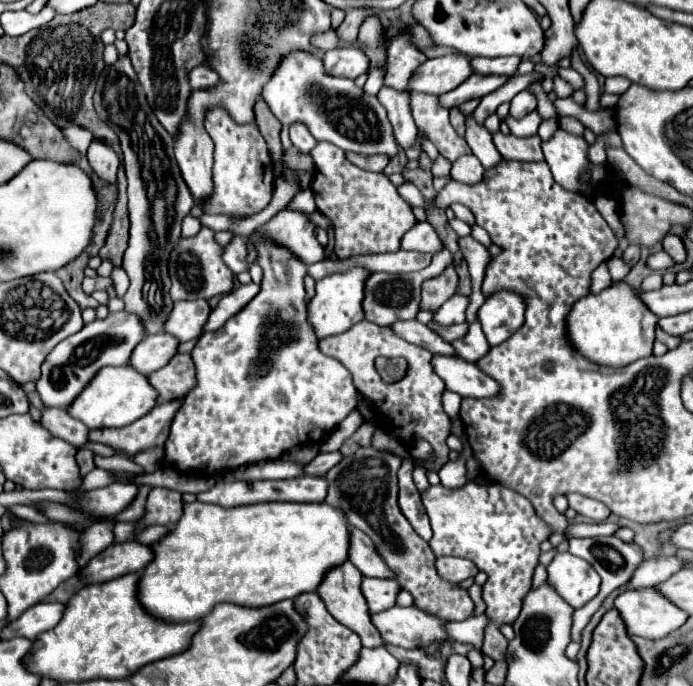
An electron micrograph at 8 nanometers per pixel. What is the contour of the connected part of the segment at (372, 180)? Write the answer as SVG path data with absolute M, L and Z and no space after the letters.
M317 143L311 157L315 163L311 189L317 209L333 223L337 259L399 251L403 235L417 219L411 207L397 195L395 185L383 173L369 173L355 167L345 159L345 153L331 143Z

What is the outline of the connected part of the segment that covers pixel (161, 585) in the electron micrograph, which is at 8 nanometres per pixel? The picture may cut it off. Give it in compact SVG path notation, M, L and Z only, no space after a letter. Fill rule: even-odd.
M187 503L185 511L179 523L173 527L173 531L169 535L165 535L159 543L153 543L153 553L155 559L145 567L143 577L139 581L139 601L141 605L155 617L163 619L163 621L195 621L195 619L203 619L205 615L211 613L211 609L217 603L237 603L237 605L245 605L245 607L265 607L265 605L273 605L277 601L283 599L293 599L301 593L309 593L315 591L319 587L319 583L323 581L323 577L335 569L335 565L343 565L349 559L349 525L345 521L345 513L339 507L333 507L329 503L255 503L255 505L239 505L239 507L231 507L231 509L223 509L219 505L207 505L207 503Z

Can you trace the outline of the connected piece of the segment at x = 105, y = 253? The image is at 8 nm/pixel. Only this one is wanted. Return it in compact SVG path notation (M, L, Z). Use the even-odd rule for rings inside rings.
M123 165L119 167L119 199L117 199L117 207L115 207L115 219L113 219L113 227L109 231L107 243L103 245L103 249L99 251L101 259L111 259L111 263L115 267L121 265L123 253L127 249L127 241L129 241L129 213L127 213L127 179L125 179L125 171Z

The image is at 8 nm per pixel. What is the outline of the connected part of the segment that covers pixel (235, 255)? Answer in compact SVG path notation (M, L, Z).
M233 237L233 241L225 247L223 261L227 263L227 267L235 275L239 275L243 271L249 271L249 265L247 265L247 241L243 237Z

